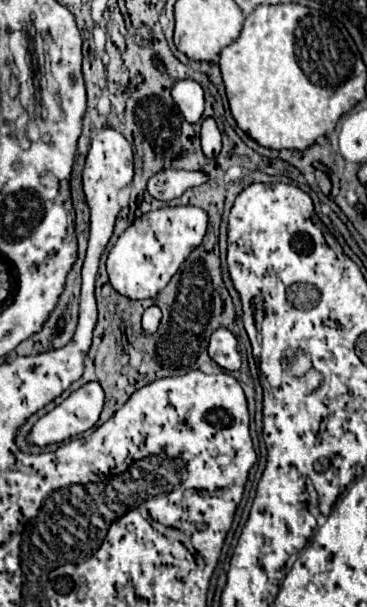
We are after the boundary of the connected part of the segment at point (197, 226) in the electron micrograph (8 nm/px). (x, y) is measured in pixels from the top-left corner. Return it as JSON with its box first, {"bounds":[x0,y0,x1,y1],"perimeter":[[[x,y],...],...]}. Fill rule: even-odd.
{"bounds":[106,206,207,300],"perimeter":[[[197,206],[161,208],[143,214],[129,226],[129,230],[125,230],[125,236],[119,238],[119,242],[108,255],[106,269],[110,283],[119,294],[125,294],[131,300],[157,296],[169,284],[171,276],[187,260],[193,248],[201,244],[205,230],[207,230],[207,214]]]}

